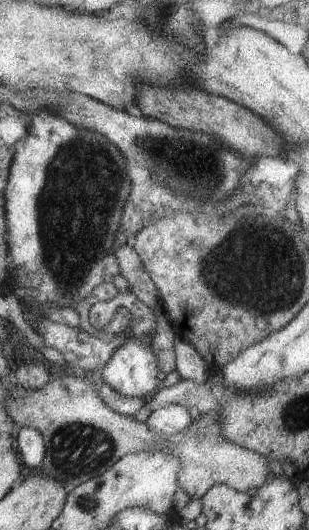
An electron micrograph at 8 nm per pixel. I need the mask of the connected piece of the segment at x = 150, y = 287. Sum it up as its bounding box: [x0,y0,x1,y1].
[115,245,161,307]

